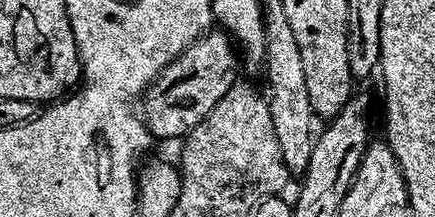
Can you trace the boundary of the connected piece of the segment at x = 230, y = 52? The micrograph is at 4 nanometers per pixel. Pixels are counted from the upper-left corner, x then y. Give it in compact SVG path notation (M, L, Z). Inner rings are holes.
M223 31L201 33L200 38L192 44L192 47L183 49L144 91L142 120L153 138L177 137L177 139L183 139L187 137L190 130L198 127L198 123L202 123L202 119L206 119L206 115L210 115L210 111L214 111L218 99L222 99L222 95L226 95L226 91L230 91L230 87L237 84L236 65L238 69L238 49L227 33Z

